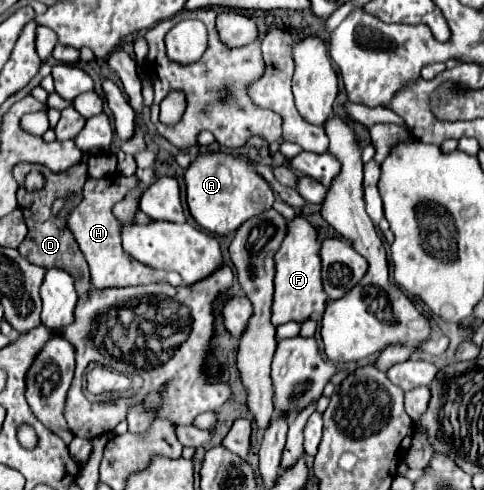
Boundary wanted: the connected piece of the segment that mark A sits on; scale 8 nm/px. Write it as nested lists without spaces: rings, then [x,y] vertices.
[[[201,154],[187,168],[185,184],[191,216],[203,230],[217,236],[233,236],[245,220],[273,208],[275,202],[275,194],[269,184],[259,174],[255,174],[253,164],[241,156]]]

